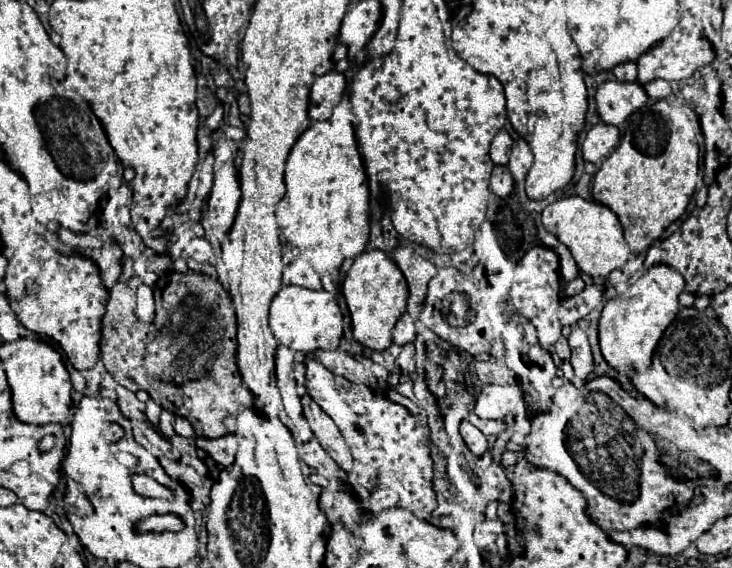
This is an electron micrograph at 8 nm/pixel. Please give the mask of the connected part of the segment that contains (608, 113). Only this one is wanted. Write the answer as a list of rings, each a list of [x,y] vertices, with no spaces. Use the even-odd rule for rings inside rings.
[[[608,79],[596,89],[594,99],[600,121],[608,125],[620,125],[634,109],[646,101],[646,91],[636,81]]]

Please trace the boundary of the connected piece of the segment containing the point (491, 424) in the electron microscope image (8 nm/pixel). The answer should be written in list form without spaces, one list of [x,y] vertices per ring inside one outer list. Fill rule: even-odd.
[[[470,413],[466,419],[468,419],[472,425],[476,425],[486,437],[488,437],[488,435],[500,437],[502,431],[506,429],[506,423],[504,423],[504,421],[484,421],[484,419],[478,419],[474,413]]]

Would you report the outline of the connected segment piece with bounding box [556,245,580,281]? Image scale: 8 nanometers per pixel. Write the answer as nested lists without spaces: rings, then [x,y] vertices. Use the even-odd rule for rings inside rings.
[[[558,245],[556,253],[558,253],[558,257],[560,257],[560,271],[562,271],[562,277],[564,277],[566,281],[578,277],[578,275],[580,275],[580,269],[578,269],[578,265],[576,265],[572,253],[568,251],[568,247],[566,247],[566,245]]]

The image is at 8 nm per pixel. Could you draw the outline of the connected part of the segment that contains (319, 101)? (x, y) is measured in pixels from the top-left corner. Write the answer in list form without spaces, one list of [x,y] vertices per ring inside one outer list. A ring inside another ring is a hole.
[[[328,69],[328,73],[320,73],[316,81],[310,87],[308,93],[308,119],[328,119],[332,109],[338,105],[342,87],[344,87],[344,75],[338,71]]]

